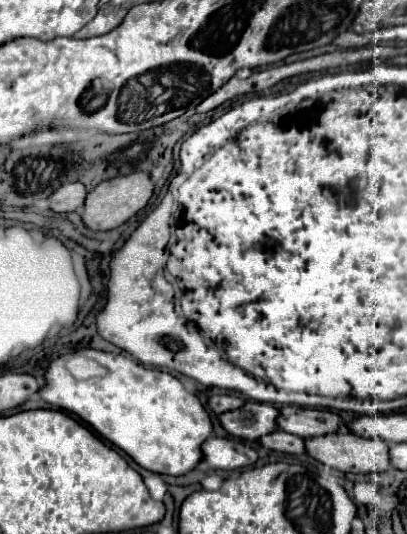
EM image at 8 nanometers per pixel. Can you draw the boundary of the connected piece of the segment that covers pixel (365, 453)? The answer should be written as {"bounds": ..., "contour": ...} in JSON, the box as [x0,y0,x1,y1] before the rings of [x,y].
{"bounds":[304,433,390,473],"contour":[[[332,433],[332,435],[318,435],[318,437],[310,437],[304,439],[306,445],[306,453],[310,457],[314,457],[316,461],[334,467],[338,471],[346,471],[346,473],[382,473],[386,469],[390,469],[390,461],[388,461],[388,447],[382,439],[368,439],[368,437],[356,437],[352,433]]]}

